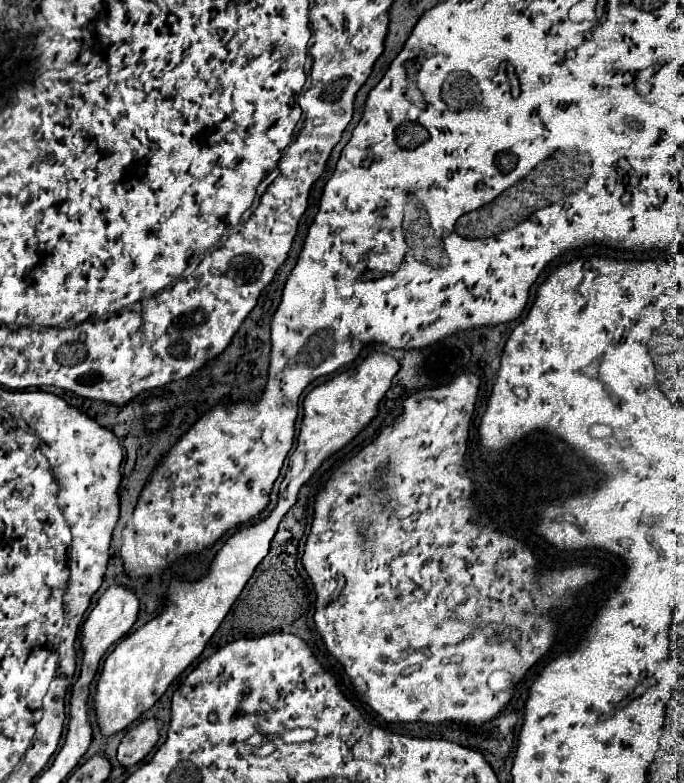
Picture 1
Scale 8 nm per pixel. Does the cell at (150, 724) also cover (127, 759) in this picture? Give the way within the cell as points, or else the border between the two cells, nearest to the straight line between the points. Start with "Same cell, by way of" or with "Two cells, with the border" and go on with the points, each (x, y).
Same cell, by way of (130, 760)

